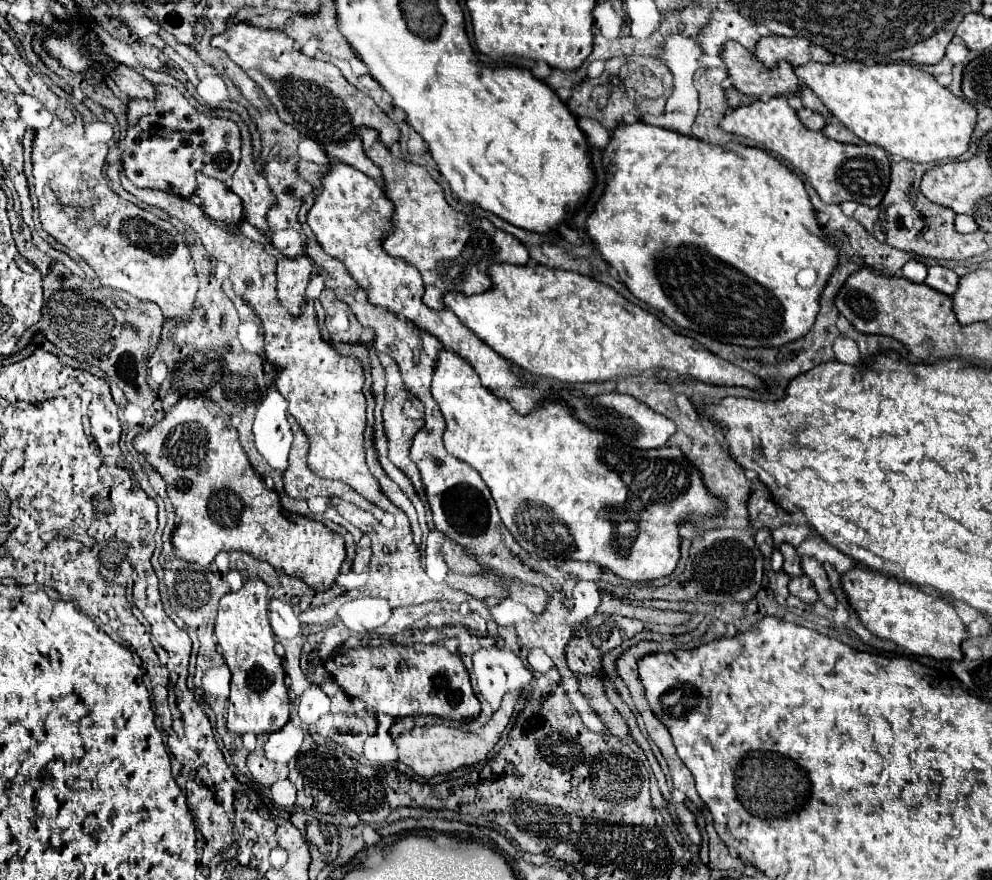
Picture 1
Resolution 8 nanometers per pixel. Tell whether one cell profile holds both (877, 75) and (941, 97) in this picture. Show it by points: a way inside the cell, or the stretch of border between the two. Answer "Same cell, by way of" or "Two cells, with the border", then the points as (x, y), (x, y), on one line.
Same cell, by way of (894, 78), (910, 78)

